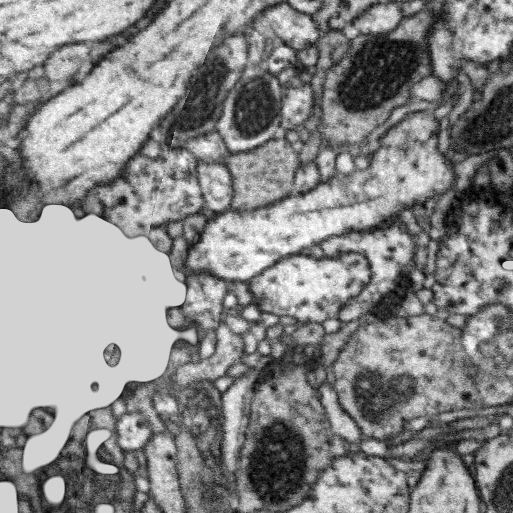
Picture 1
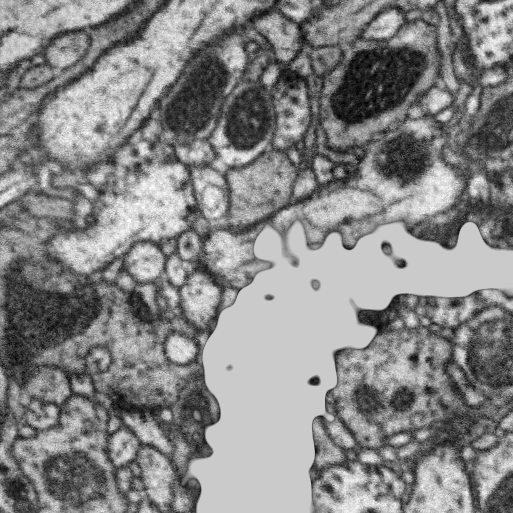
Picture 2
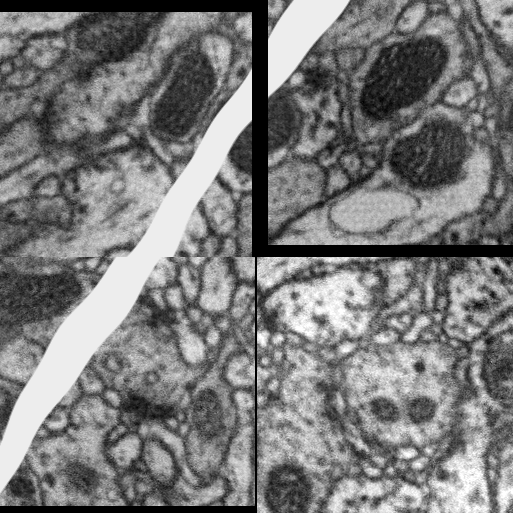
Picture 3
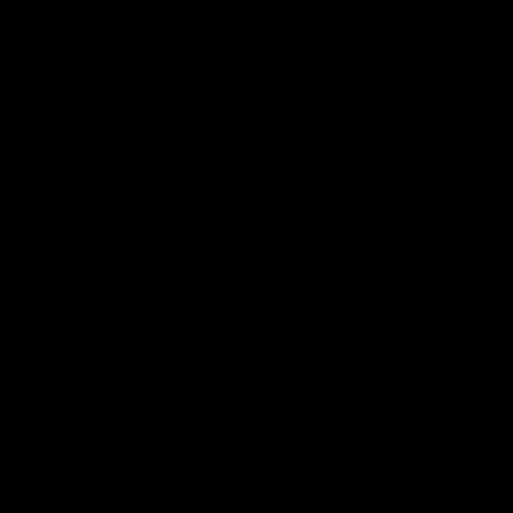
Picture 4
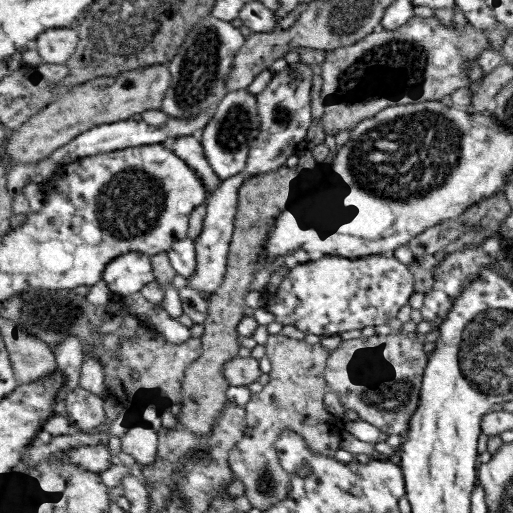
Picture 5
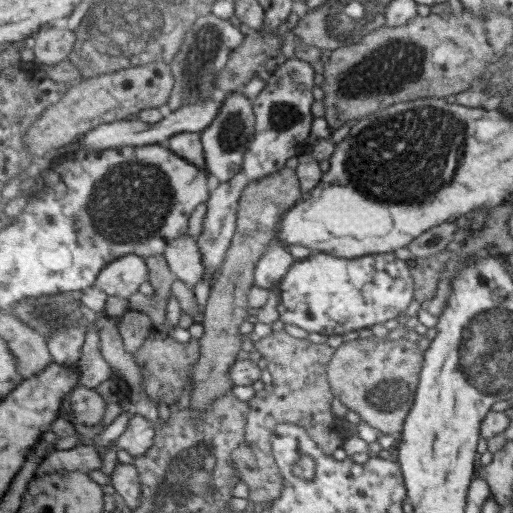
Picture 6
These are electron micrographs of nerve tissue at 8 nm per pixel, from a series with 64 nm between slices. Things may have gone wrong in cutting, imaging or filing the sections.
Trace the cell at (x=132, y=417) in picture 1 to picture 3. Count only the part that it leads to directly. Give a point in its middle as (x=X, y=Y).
(x=125, y=454)

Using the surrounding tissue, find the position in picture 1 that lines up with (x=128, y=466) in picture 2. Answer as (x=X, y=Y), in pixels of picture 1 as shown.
(x=131, y=454)

